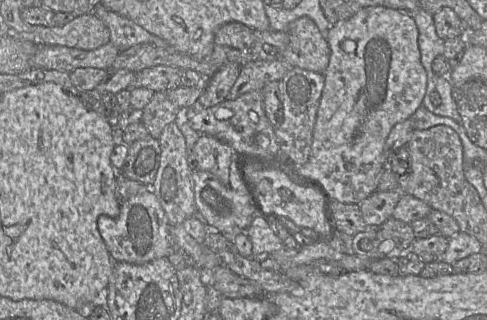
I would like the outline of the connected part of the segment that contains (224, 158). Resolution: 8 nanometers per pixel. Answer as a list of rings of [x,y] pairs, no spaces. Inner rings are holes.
[[[201,134],[194,146],[197,169],[213,174],[223,185],[229,185],[230,166],[236,152],[219,139]]]

